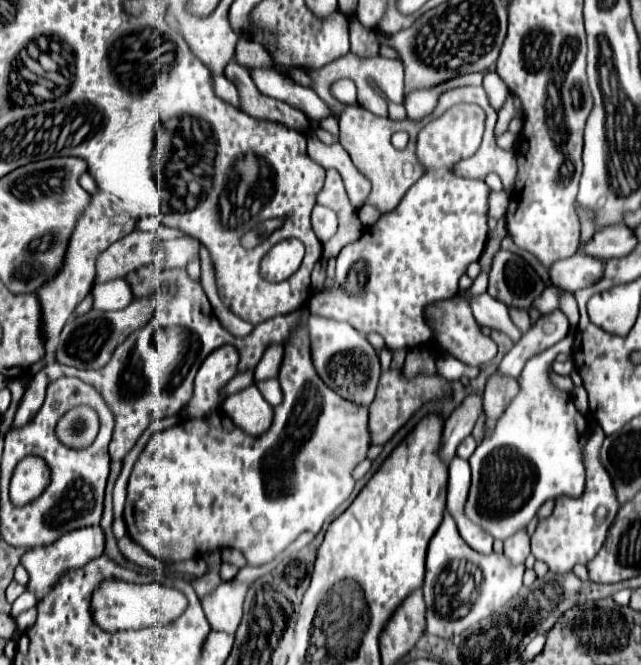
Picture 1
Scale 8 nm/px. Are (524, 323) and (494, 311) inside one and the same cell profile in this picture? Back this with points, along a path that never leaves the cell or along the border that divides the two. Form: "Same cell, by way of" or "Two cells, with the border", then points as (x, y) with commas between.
Two cells, with the border (508, 306), (508, 312), (510, 314), (511, 320), (513, 321), (514, 325), (516, 325), (516, 327), (518, 327), (518, 329), (522, 331), (524, 334)

